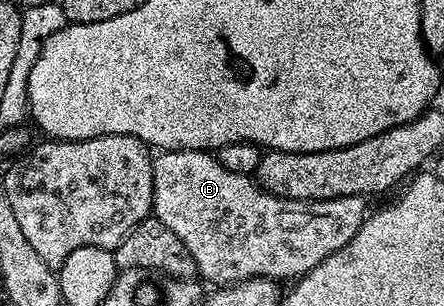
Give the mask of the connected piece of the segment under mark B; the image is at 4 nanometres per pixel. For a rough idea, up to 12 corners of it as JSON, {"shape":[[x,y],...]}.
{"shape":[[202,149],[157,152],[152,213],[216,287],[299,279],[363,197],[266,195]]}

